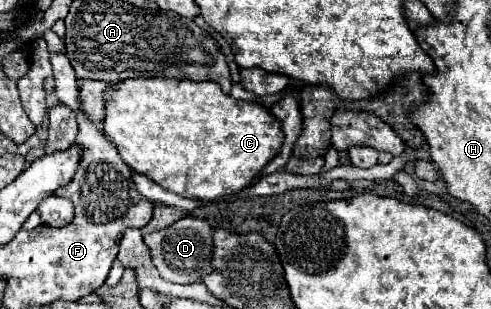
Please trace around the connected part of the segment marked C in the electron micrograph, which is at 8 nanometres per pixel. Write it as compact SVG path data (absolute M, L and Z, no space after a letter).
M135 77L135 79L125 79L121 83L113 83L107 87L105 91L105 119L103 119L103 135L117 147L119 155L123 157L123 161L135 171L141 173L145 177L149 177L151 181L155 181L157 185L161 185L167 191L173 191L181 197L197 197L197 199L219 199L219 197L229 197L235 195L237 191L249 187L257 173L277 155L277 149L281 149L281 129L277 129L277 119L261 105L257 103L247 103L247 101L239 101L231 95L225 95L221 91L221 87L213 81L187 81L187 79L175 79L175 77Z

